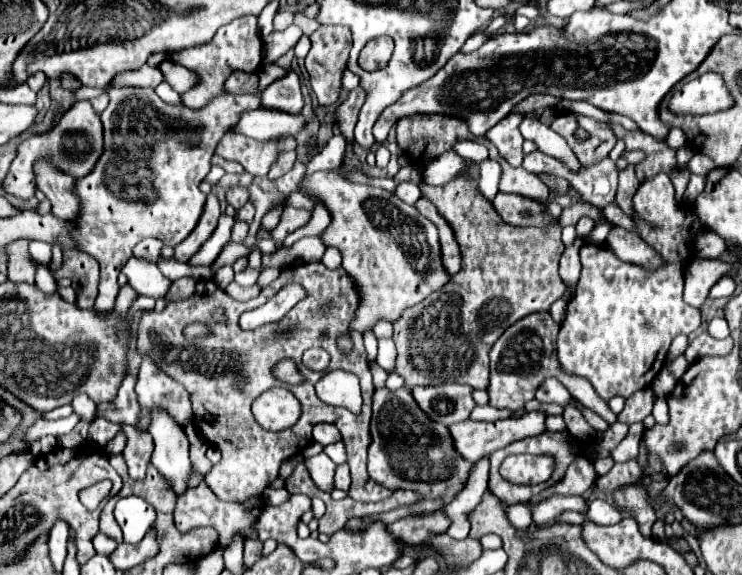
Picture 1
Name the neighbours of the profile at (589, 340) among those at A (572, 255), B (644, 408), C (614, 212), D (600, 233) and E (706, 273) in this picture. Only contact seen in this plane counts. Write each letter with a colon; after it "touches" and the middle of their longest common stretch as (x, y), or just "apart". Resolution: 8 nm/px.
A: touches (580, 264)
B: touches (635, 392)
C: touches (632, 223)
D: touches (596, 245)
E: touches (684, 286)

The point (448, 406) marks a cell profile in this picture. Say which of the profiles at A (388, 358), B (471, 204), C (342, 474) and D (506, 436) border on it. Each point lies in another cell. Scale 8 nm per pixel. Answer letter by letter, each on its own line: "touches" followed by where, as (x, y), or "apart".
A: apart
B: touches (444, 383)
C: apart
D: touches (459, 422)

